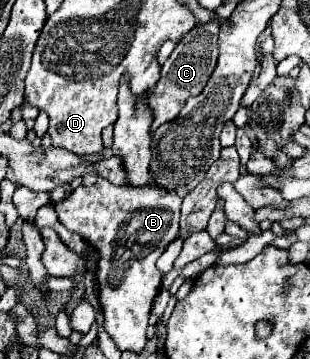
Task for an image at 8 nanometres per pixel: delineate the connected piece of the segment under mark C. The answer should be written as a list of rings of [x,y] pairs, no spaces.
[[[207,23],[207,25],[195,25],[175,47],[175,51],[171,53],[171,57],[165,61],[165,65],[161,67],[161,79],[159,83],[151,89],[149,93],[149,107],[153,111],[153,125],[151,131],[155,131],[159,125],[175,119],[179,115],[179,111],[183,109],[183,103],[193,97],[199,95],[203,91],[203,87],[207,85],[207,79],[211,77],[211,71],[217,63],[217,33],[219,33],[219,23]]]

